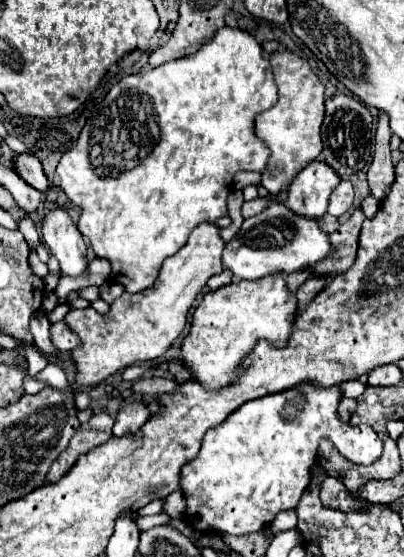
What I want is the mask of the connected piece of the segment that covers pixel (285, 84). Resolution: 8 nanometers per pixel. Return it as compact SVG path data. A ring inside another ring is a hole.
M274 52L270 64L278 84L278 102L256 116L256 134L272 152L270 162L262 172L262 186L270 194L278 194L282 184L290 182L298 170L322 154L320 126L324 120L324 84L312 72L310 64L294 52Z

